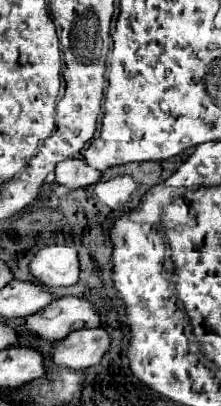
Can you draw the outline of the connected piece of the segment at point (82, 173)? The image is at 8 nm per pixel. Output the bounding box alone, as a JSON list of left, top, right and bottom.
[56,159,104,189]

